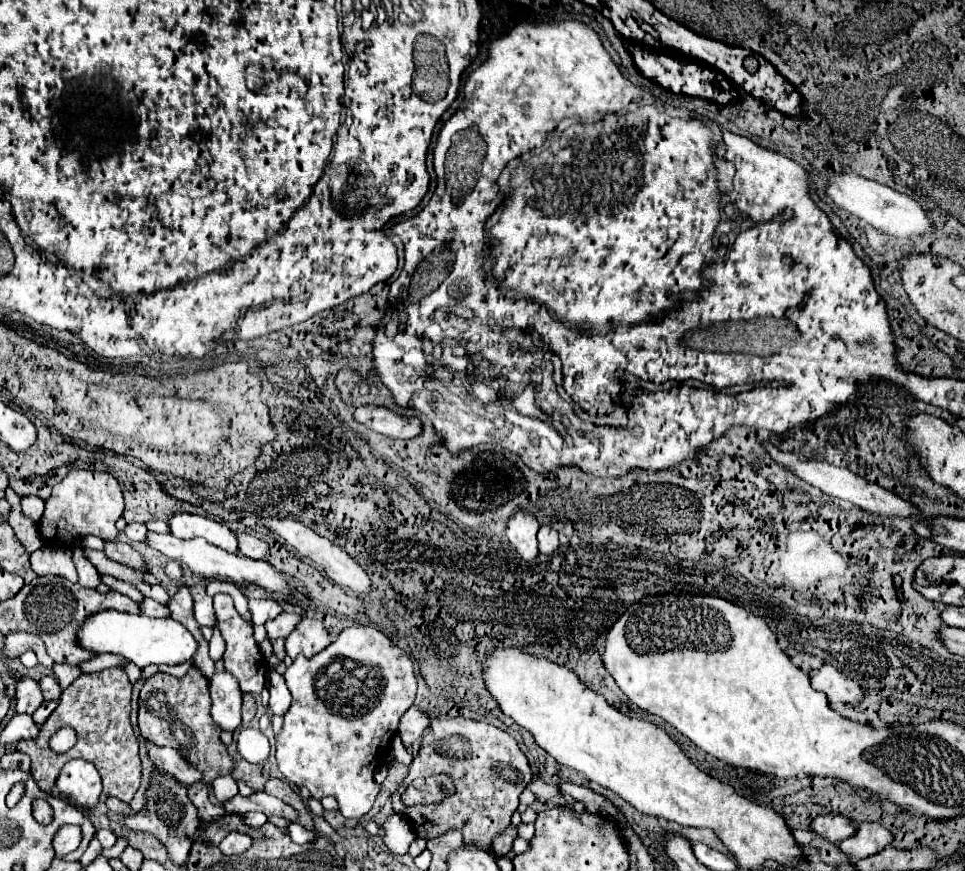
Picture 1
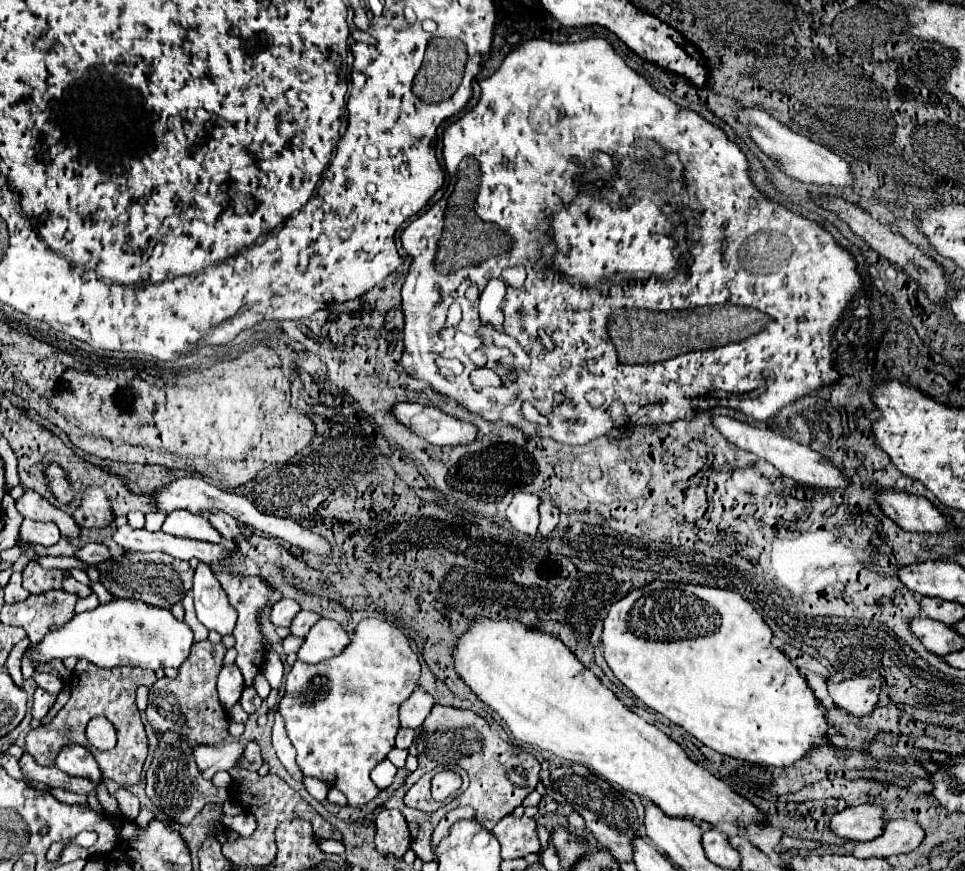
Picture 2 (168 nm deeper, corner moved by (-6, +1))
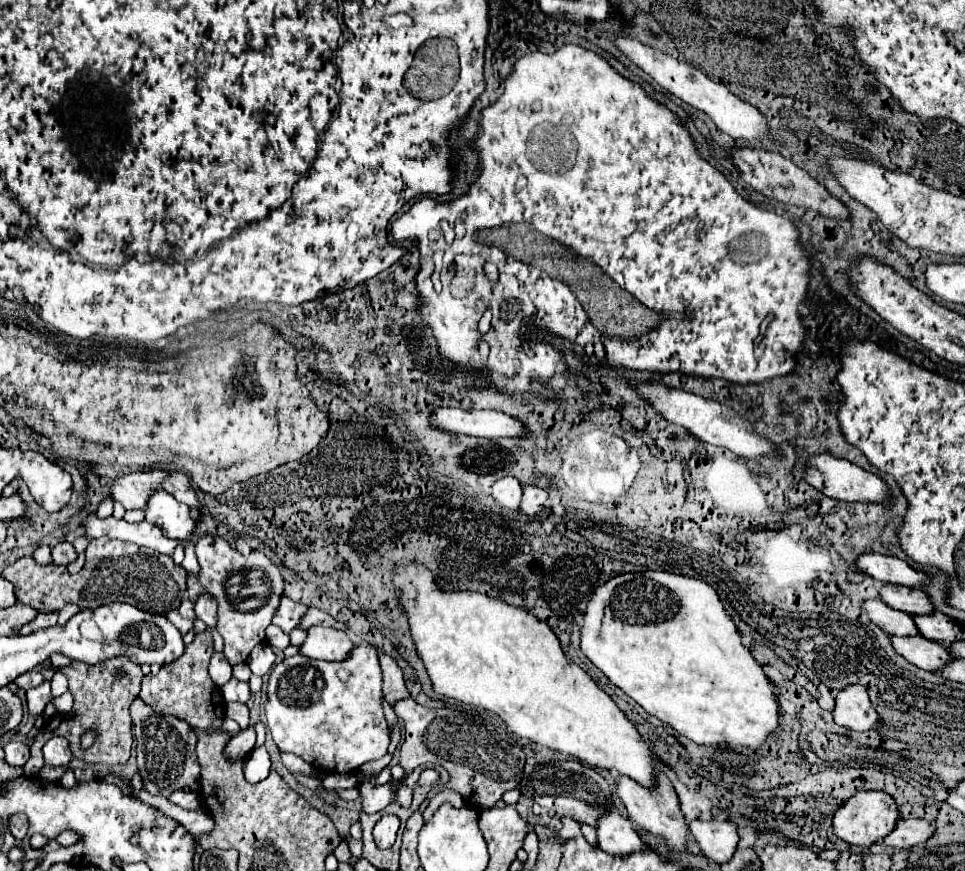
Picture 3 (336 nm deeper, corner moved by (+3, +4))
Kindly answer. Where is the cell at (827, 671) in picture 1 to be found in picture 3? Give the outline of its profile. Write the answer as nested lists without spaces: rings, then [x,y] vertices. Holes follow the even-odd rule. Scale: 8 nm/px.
[[[848,686],[838,692],[836,696],[836,710],[834,722],[854,732],[866,730],[882,730],[882,722],[878,712],[874,710],[868,692],[864,686]]]

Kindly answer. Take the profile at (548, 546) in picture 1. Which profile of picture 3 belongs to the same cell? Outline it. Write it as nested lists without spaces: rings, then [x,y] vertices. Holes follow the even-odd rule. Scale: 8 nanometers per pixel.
[[[522,486],[522,488],[524,488],[524,490],[522,490],[520,510],[522,510],[528,518],[534,518],[534,516],[542,510],[542,506],[544,506],[544,502],[546,502],[546,498],[548,498],[548,492],[542,490],[542,488],[536,488],[536,486]]]

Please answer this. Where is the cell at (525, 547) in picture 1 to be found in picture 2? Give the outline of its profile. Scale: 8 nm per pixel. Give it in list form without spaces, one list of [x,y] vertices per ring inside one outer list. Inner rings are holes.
[[[517,493],[507,507],[509,523],[523,535],[537,537],[539,527],[539,497],[531,493]]]

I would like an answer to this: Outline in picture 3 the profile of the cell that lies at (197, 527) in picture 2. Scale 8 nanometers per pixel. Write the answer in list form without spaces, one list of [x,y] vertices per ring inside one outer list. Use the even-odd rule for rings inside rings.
[[[156,490],[146,502],[146,520],[160,526],[160,530],[174,540],[186,540],[192,536],[194,518],[186,504],[178,502],[172,494]]]

